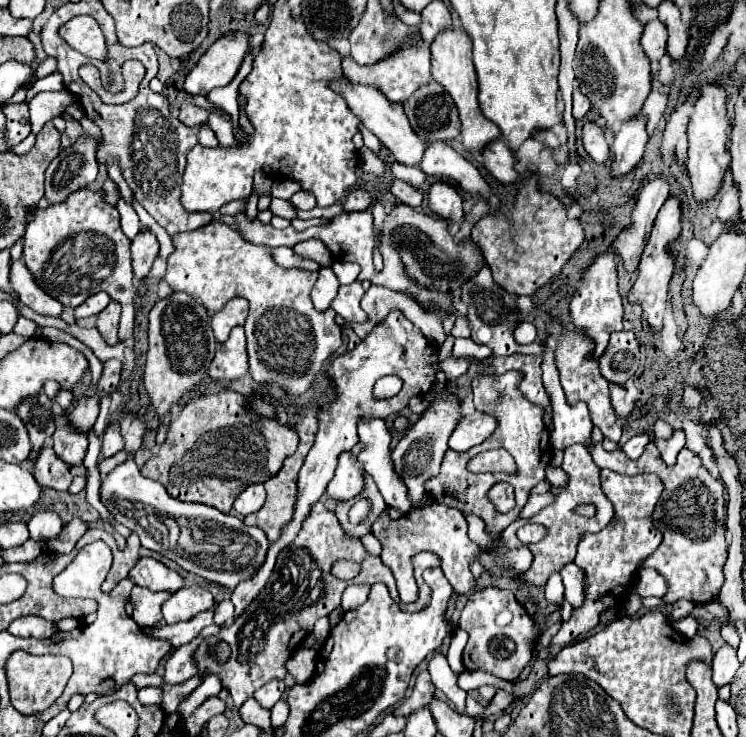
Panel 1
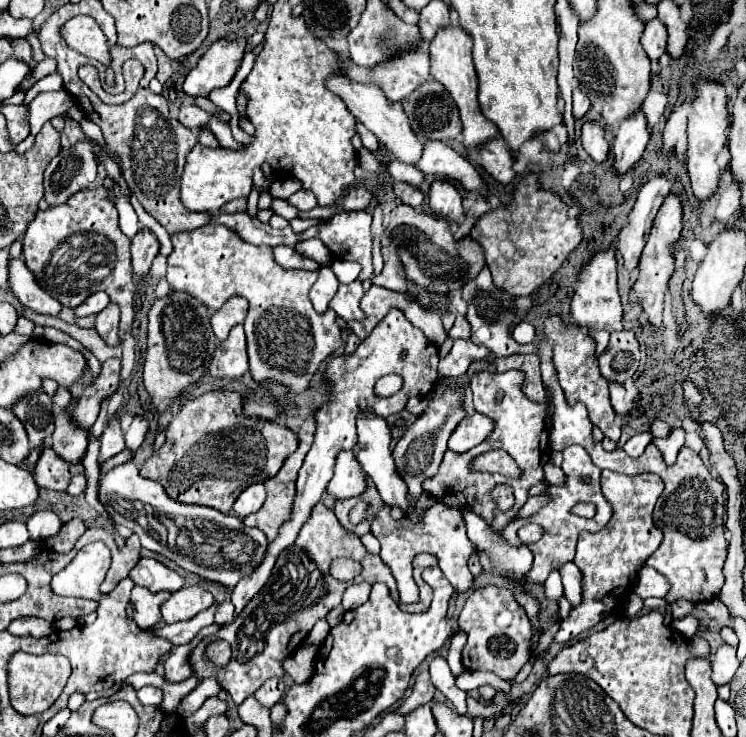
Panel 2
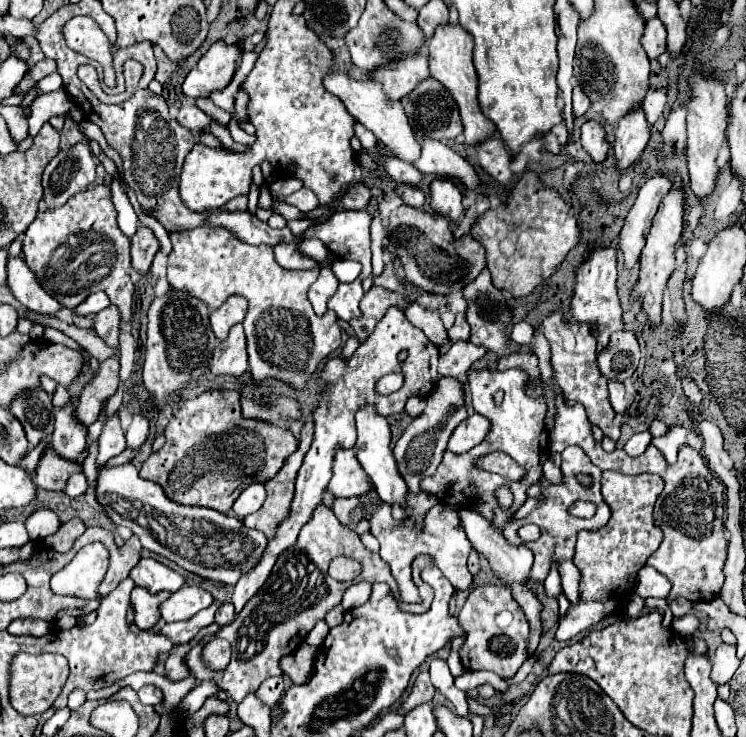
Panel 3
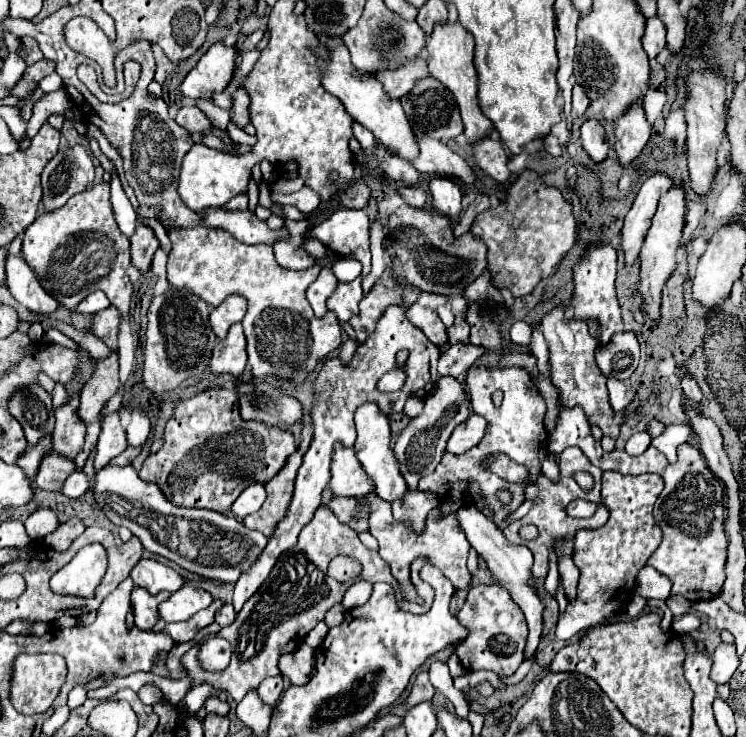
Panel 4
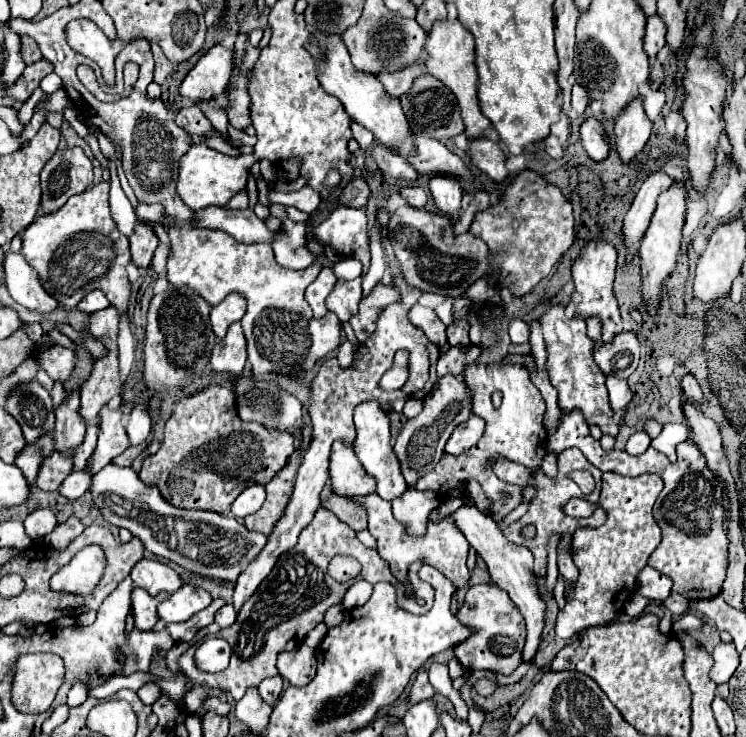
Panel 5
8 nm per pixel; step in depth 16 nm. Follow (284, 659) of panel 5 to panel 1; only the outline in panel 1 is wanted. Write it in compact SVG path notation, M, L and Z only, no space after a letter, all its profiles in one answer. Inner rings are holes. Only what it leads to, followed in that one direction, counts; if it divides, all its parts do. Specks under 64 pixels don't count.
M298 648L290 660L286 662L286 668L288 672L296 678L298 684L304 684L312 678L312 672L316 668L316 652L314 650L304 650L304 648Z

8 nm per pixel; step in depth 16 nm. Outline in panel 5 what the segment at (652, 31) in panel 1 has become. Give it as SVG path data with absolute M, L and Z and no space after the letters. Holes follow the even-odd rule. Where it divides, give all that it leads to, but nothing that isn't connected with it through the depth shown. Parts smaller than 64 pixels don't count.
M650 16L644 34L644 50L650 58L654 58L666 46L666 28L658 16Z

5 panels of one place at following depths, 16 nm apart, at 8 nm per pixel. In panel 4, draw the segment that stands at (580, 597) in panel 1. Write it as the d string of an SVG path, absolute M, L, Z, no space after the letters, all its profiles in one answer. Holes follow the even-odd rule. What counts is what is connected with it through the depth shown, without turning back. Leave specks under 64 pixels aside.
M560 558L558 560L558 572L562 576L562 586L564 586L564 594L568 598L574 598L576 596L576 588L578 588L578 578L580 578L580 572L578 568L574 566L574 562L570 558Z

